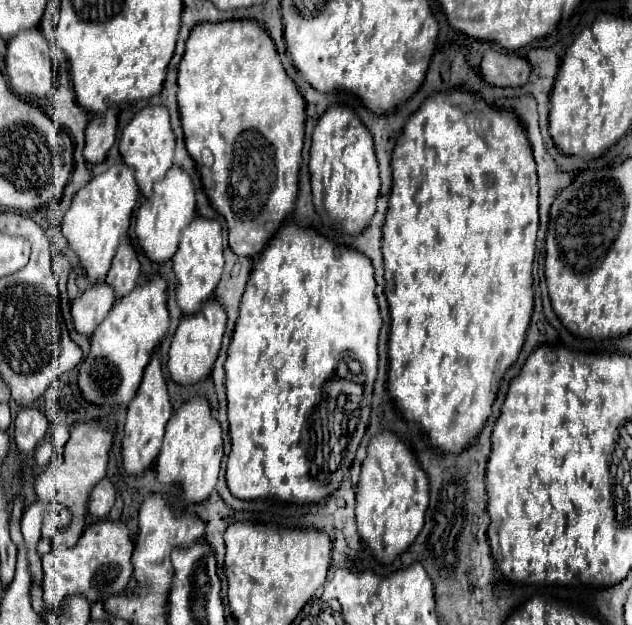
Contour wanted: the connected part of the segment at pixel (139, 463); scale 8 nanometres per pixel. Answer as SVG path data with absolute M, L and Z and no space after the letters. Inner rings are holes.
M153 354L151 362L147 364L147 368L143 372L141 386L127 408L127 422L125 422L121 444L123 444L123 466L129 474L143 472L157 458L161 440L165 434L165 424L169 422L171 412L173 412L173 408L171 408L171 400L169 400L167 382L165 382L165 376L161 370L161 358Z

